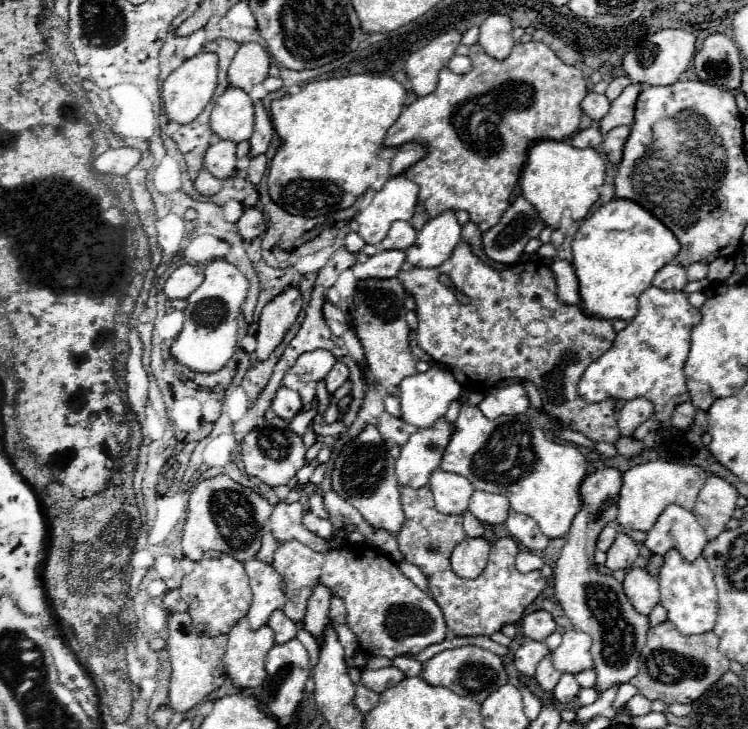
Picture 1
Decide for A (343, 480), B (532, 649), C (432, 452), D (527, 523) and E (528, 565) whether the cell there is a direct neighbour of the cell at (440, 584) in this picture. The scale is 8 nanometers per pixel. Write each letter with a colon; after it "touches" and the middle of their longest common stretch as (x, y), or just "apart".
A: touches (402, 510)
B: apart
C: touches (413, 487)
D: touches (515, 541)
E: touches (518, 569)

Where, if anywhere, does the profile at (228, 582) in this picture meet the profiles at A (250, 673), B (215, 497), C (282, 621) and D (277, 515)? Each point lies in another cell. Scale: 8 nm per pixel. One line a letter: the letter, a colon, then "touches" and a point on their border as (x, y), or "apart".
A: touches (235, 624)
B: touches (220, 551)
C: apart
D: apart

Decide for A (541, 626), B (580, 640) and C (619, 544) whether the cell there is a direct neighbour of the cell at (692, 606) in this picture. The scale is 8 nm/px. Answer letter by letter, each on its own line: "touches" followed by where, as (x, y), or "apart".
A: apart
B: apart
C: apart

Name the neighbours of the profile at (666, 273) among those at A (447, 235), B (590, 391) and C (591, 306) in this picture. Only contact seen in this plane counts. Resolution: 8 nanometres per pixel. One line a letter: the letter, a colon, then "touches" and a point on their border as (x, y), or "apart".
A: apart
B: touches (667, 289)
C: touches (659, 269)

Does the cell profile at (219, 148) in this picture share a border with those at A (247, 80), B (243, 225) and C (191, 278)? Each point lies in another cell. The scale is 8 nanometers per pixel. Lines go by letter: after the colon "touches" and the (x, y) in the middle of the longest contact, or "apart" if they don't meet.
A: apart
B: apart
C: apart

